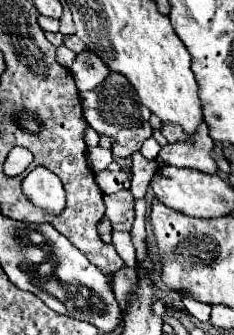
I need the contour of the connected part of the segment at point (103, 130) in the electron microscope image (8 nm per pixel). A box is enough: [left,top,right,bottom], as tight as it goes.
[80,72,152,158]

